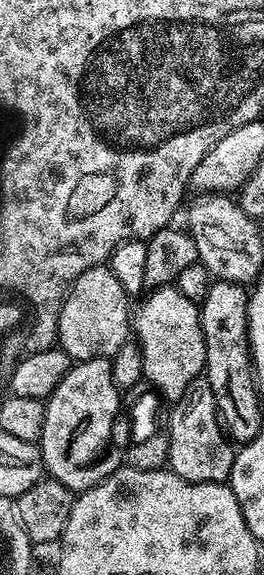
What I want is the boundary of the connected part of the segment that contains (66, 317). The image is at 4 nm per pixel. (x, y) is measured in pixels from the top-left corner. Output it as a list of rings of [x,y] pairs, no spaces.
[[[101,263],[82,271],[78,279],[73,281],[67,294],[66,303],[60,306],[60,318],[56,324],[56,335],[59,348],[65,349],[73,362],[86,359],[98,359],[116,356],[117,351],[130,339],[130,317],[128,321],[128,304],[130,298],[126,291],[122,291],[122,283],[114,279],[114,271],[107,264]]]

